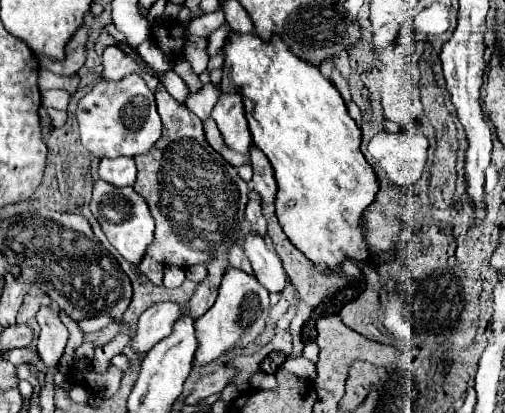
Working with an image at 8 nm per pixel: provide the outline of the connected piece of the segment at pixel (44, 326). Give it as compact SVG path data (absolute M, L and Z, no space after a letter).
M49 303L39 307L37 325L39 325L37 351L43 359L43 363L49 365L51 369L55 369L65 351L65 345L69 339L69 329L63 325L59 313Z

